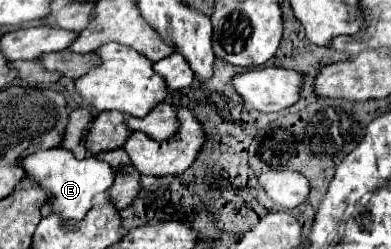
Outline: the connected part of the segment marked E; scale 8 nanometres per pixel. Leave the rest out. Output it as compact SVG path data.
M64 148L40 150L32 156L26 156L22 160L22 168L26 174L24 178L34 180L48 192L48 210L60 214L62 220L74 220L74 222L80 222L92 208L92 198L100 192L106 192L114 182L114 172L106 162L100 162L92 156L76 160L72 152Z

